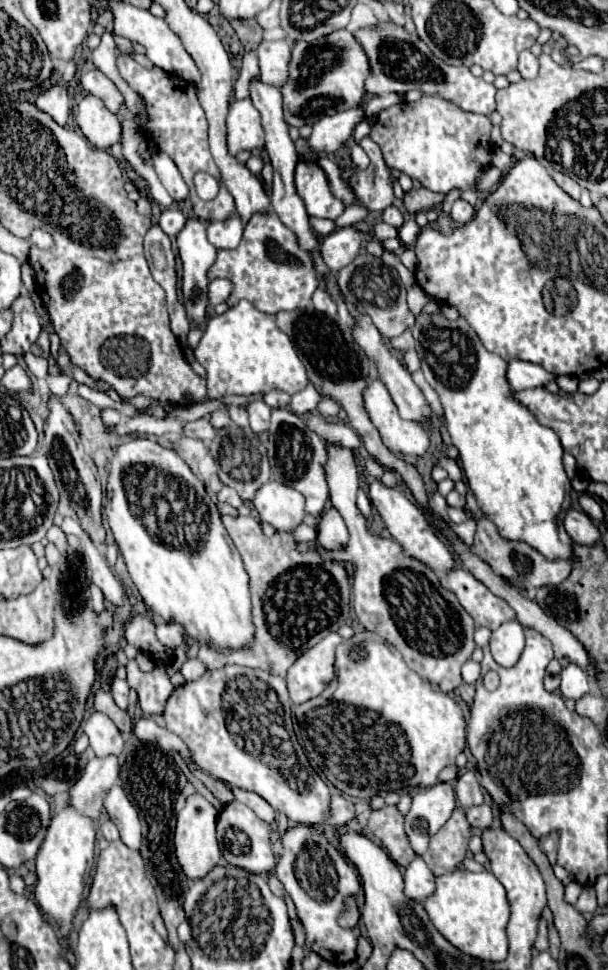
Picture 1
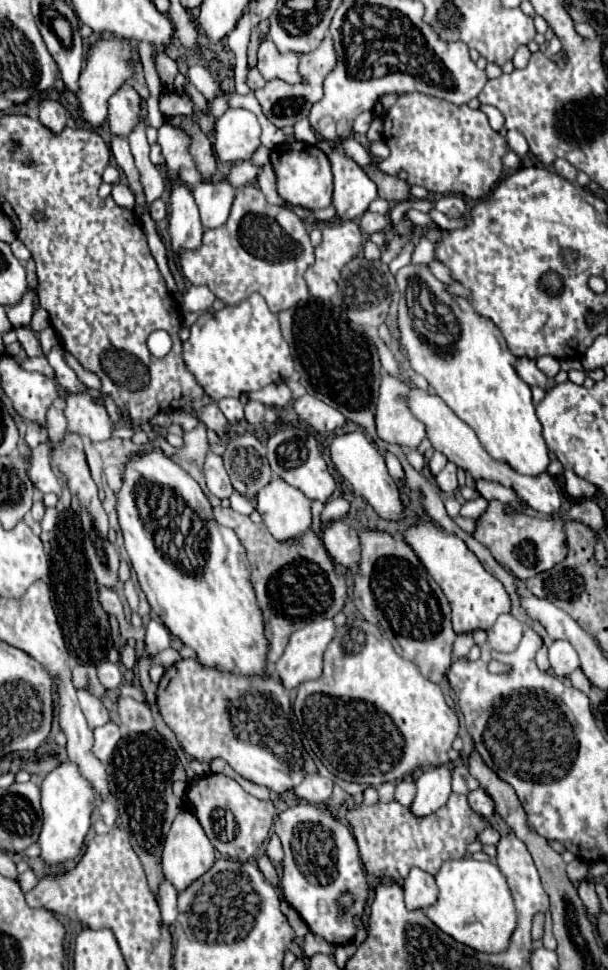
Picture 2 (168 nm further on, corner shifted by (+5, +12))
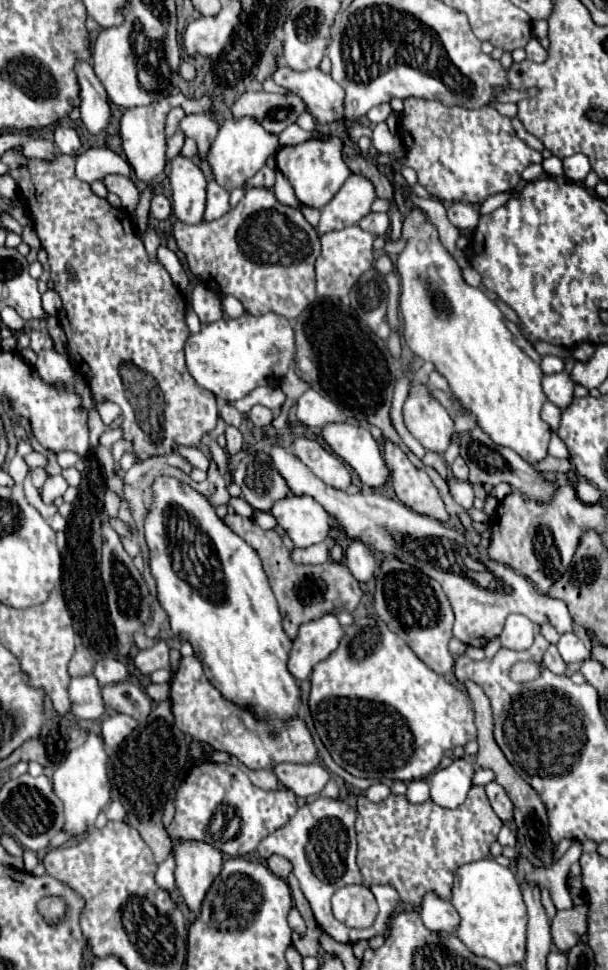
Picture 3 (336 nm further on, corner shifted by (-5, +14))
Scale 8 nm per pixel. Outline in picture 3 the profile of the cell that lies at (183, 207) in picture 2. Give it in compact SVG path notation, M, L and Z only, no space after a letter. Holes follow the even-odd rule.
M177 154L169 162L169 184L173 198L173 212L185 224L203 222L205 210L205 174L203 170L183 154Z

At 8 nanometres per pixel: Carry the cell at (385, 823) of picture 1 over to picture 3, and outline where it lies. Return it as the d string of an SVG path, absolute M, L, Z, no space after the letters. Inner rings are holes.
M473 786L467 794L467 800L455 810L441 808L431 800L427 800L423 804L411 804L405 796L395 796L395 794L391 794L389 798L385 798L383 802L377 802L377 804L369 802L365 796L359 796L359 800L357 800L359 872L361 872L365 884L393 886L407 906L411 906L413 910L419 910L423 896L427 892L435 892L435 896L439 896L441 900L451 900L455 870L463 864L487 858L489 846L497 840L499 830L501 830L501 820L499 820L499 816L495 816L483 786Z

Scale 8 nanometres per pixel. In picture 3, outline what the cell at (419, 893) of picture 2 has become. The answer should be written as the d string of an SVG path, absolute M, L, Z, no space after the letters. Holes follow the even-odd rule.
M427 894L425 896L419 914L423 918L423 924L431 932L453 934L457 930L457 926L459 926L459 914L455 912L453 904L437 898L435 894Z

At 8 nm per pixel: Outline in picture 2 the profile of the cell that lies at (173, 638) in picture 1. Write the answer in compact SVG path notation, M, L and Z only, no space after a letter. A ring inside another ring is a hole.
M153 616L149 620L149 624L147 624L147 638L145 638L145 652L143 652L143 656L159 654L161 650L169 648L169 642L171 642L171 634L169 634L167 626L157 616Z

